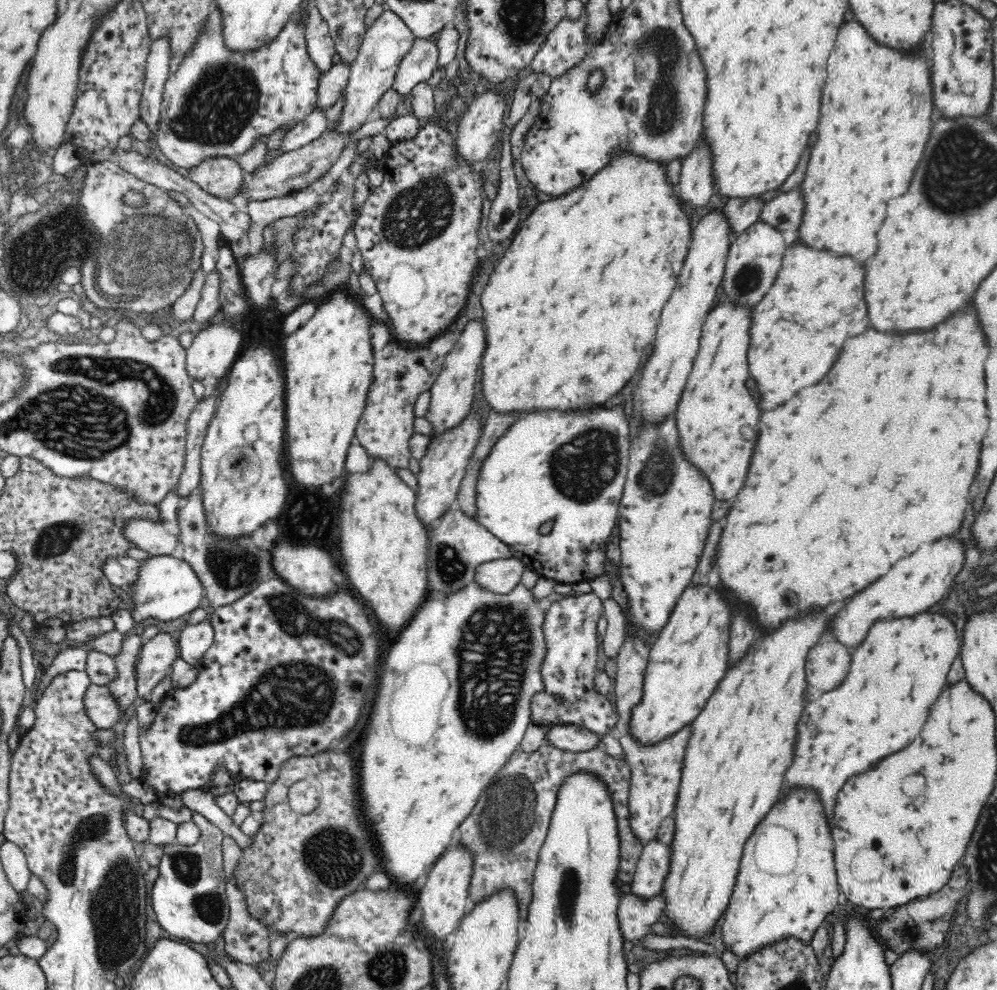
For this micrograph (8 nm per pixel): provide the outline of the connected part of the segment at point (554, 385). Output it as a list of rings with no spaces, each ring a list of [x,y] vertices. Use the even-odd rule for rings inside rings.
[[[618,154],[606,170],[600,170],[592,182],[584,182],[584,186],[572,190],[570,194],[556,198],[552,202],[544,202],[534,208],[528,220],[522,224],[516,234],[512,246],[506,250],[498,266],[490,274],[488,286],[480,294],[480,304],[484,310],[484,330],[486,330],[486,350],[484,350],[484,376],[482,390],[492,410],[504,412],[510,408],[518,408],[524,412],[540,412],[540,410],[580,410],[586,412],[594,406],[600,406],[610,396],[618,394],[640,368],[644,348],[654,342],[656,326],[660,320],[660,312],[668,302],[672,290],[676,288],[676,280],[680,276],[684,258],[688,254],[690,244],[690,222],[682,210],[682,202],[678,206],[676,190],[666,180],[665,164],[662,162],[646,162],[644,158],[632,154]]]

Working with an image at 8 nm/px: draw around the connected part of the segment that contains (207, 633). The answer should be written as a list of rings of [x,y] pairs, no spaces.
[[[208,620],[181,628],[177,644],[179,658],[197,666],[204,653],[212,646],[214,635]]]

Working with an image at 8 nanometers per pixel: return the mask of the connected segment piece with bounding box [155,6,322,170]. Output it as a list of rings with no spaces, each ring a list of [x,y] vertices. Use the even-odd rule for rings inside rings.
[[[212,6],[210,17],[207,19],[206,24],[204,24],[204,28],[200,30],[200,36],[198,36],[196,44],[194,44],[194,48],[192,48],[192,50],[184,56],[176,72],[172,73],[165,82],[160,120],[157,131],[155,132],[157,145],[161,150],[161,154],[164,154],[164,156],[166,156],[166,158],[168,158],[168,160],[173,162],[176,166],[182,166],[182,168],[186,168],[187,170],[195,167],[197,164],[200,164],[208,157],[237,158],[236,155],[240,155],[243,158],[244,156],[251,155],[248,150],[251,150],[253,144],[260,137],[269,138],[269,136],[280,127],[282,127],[282,132],[280,132],[280,134],[284,136],[284,134],[286,134],[298,121],[301,121],[305,116],[308,116],[308,114],[316,110],[318,81],[322,73],[316,69],[316,65],[314,65],[314,62],[308,55],[308,51],[306,51],[306,37],[304,37],[304,33],[308,16],[309,12],[307,10],[307,13],[303,16],[305,19],[302,20],[302,14],[300,14],[297,9],[293,18],[282,30],[280,30],[280,33],[278,33],[278,36],[276,36],[272,42],[263,43],[255,50],[246,50],[246,52],[241,52],[241,50],[230,50],[227,46],[225,46],[223,37],[224,21],[222,21],[222,13],[220,13],[217,6]]]

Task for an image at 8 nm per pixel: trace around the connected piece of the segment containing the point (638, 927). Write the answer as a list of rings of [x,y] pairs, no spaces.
[[[631,892],[628,895],[623,895],[620,899],[617,910],[617,919],[620,930],[622,931],[623,939],[636,942],[645,934],[648,934],[652,924],[665,920],[665,914],[663,914],[664,907],[665,900],[663,892],[660,892],[658,896],[654,896],[654,898],[648,900],[642,900],[641,898],[634,896]]]

